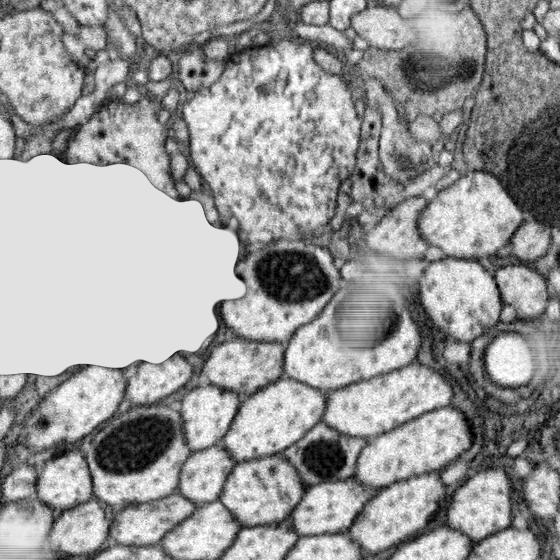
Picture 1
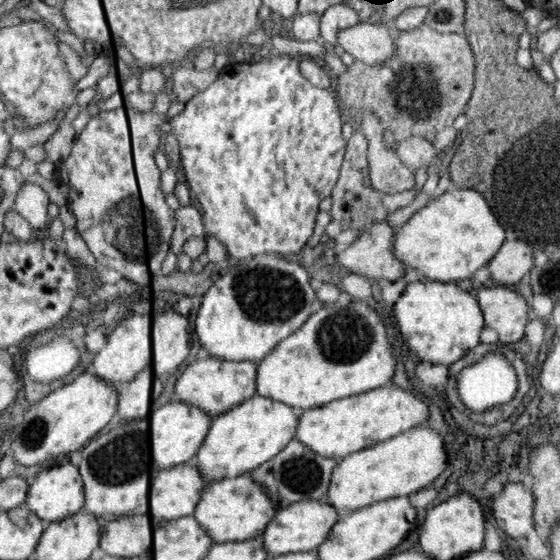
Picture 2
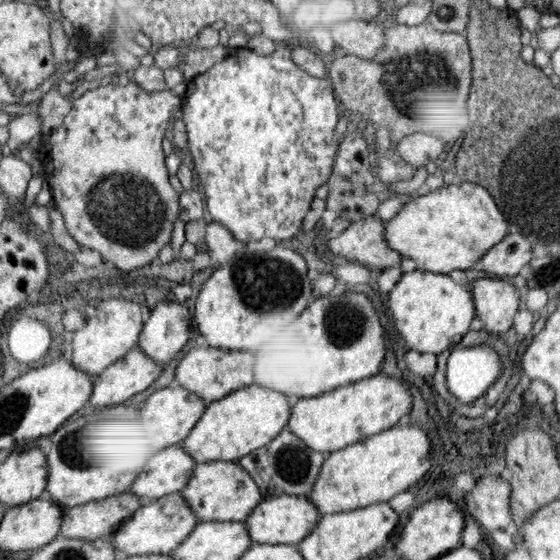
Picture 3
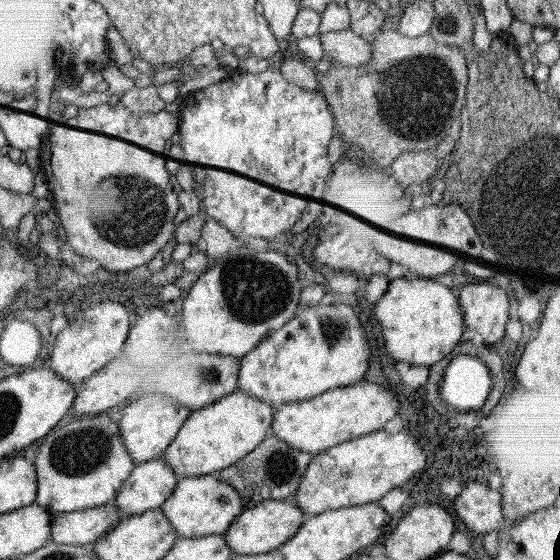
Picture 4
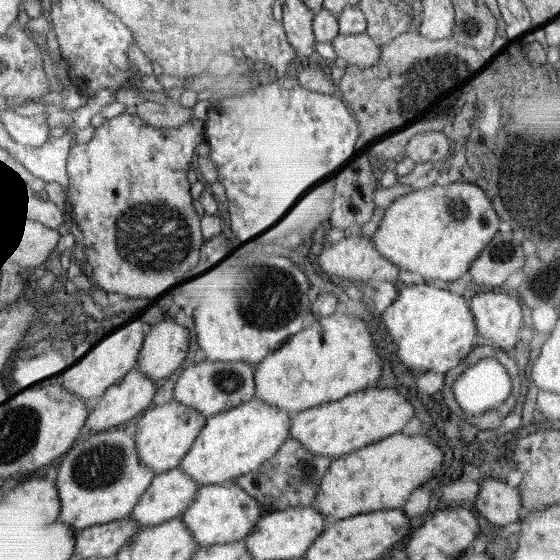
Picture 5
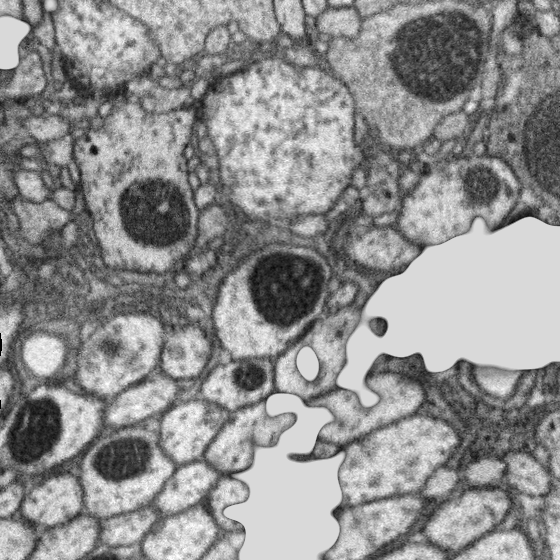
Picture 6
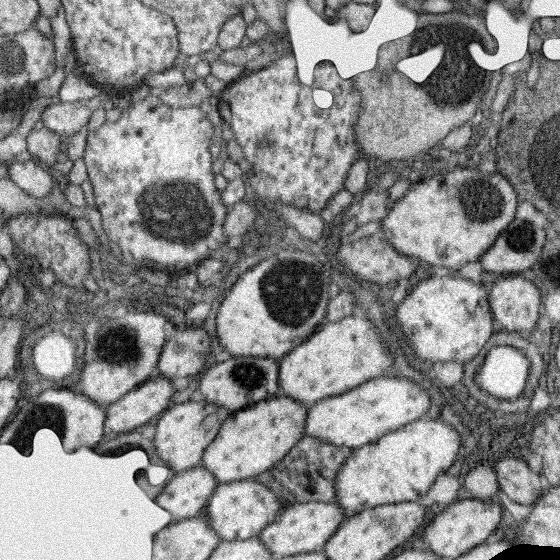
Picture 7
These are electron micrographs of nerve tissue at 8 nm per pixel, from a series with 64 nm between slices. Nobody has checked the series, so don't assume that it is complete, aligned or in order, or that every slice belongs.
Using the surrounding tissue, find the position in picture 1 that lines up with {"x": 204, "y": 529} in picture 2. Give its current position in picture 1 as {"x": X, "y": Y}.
{"x": 229, "y": 515}

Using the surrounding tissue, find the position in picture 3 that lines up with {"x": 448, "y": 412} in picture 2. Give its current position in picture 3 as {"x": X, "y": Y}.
{"x": 436, "y": 400}

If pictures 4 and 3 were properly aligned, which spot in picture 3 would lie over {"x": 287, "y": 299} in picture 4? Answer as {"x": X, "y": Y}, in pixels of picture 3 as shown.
{"x": 297, "y": 295}

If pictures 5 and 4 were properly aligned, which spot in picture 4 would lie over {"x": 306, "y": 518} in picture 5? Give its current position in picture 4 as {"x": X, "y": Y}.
{"x": 280, "y": 515}

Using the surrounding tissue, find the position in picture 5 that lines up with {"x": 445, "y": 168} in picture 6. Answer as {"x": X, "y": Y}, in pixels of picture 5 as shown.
{"x": 419, "y": 191}

